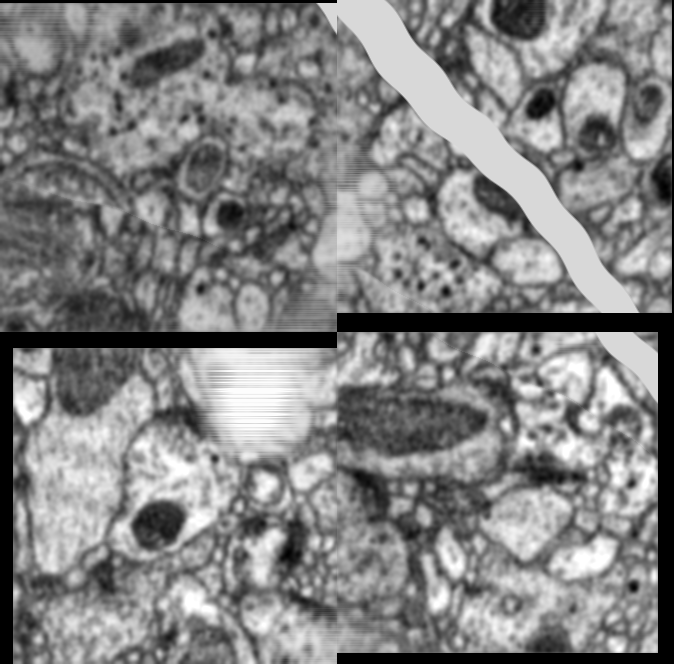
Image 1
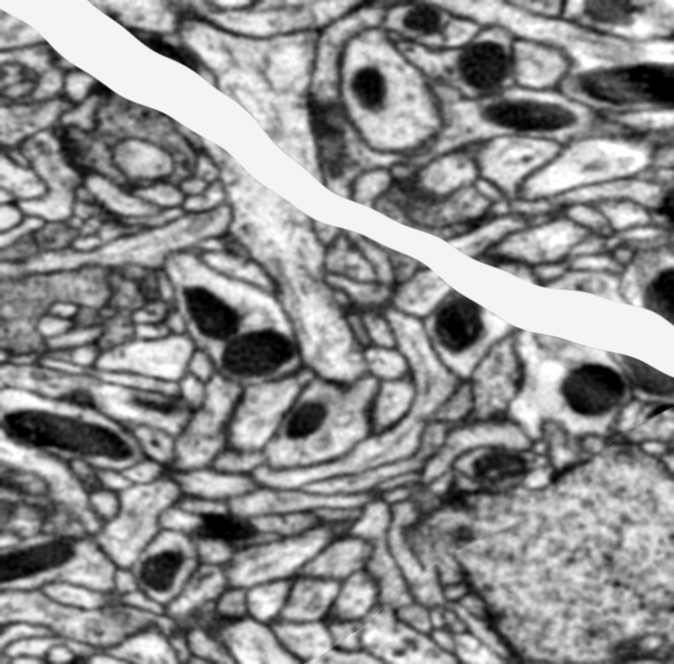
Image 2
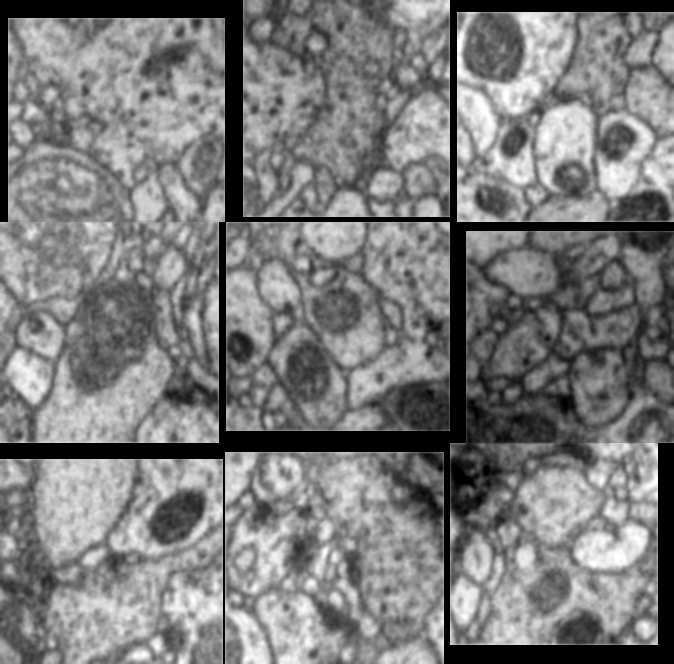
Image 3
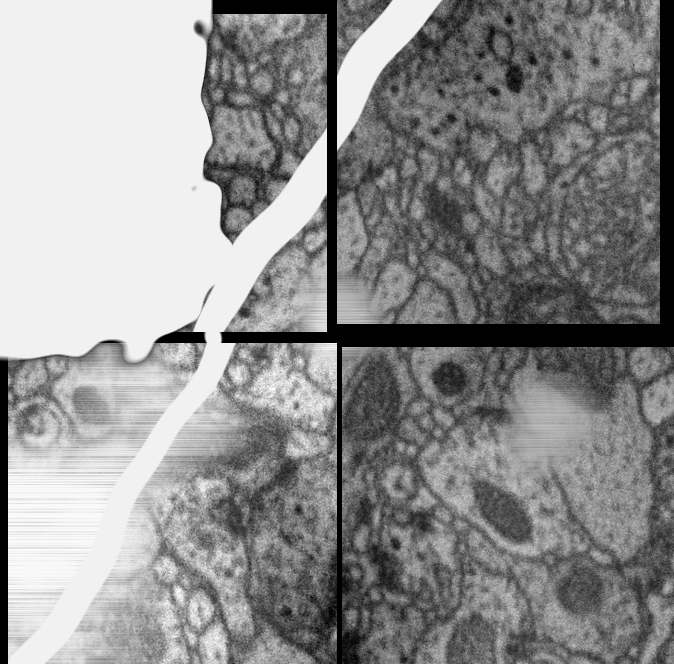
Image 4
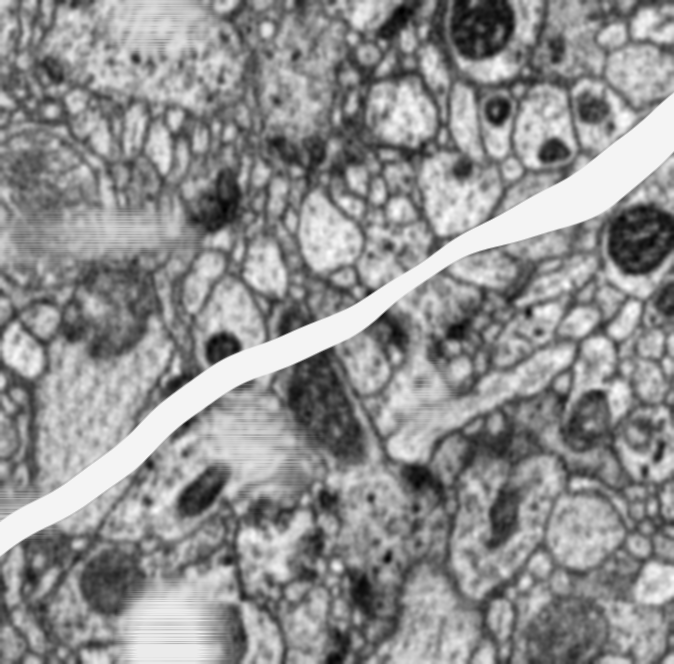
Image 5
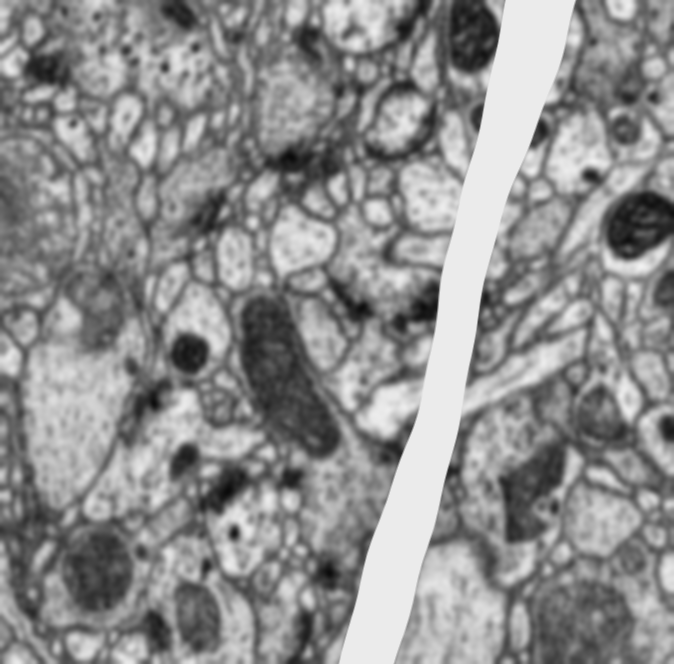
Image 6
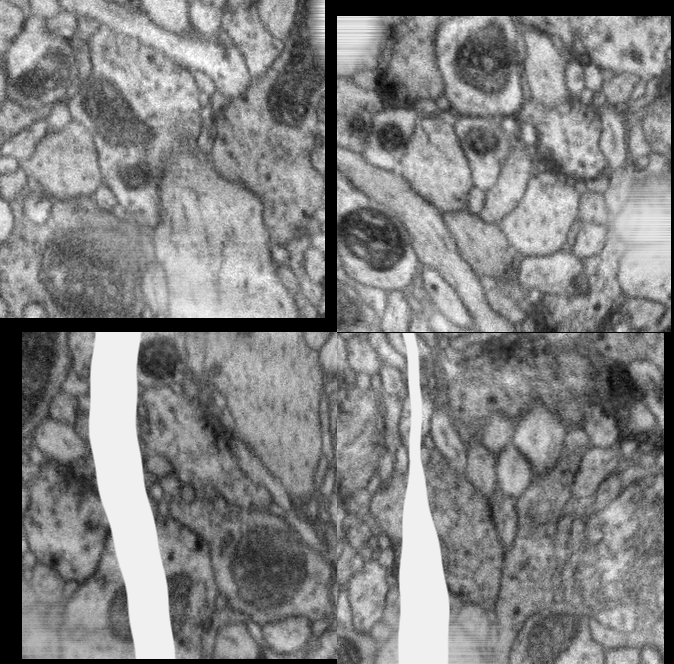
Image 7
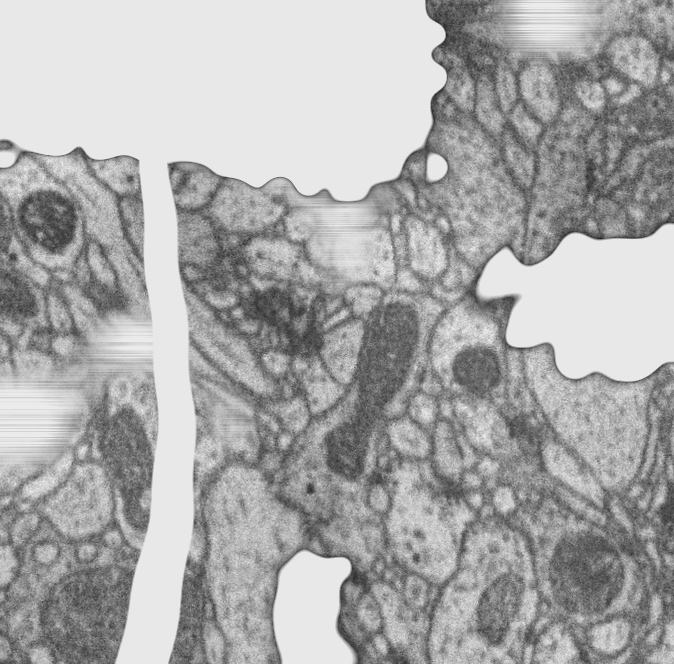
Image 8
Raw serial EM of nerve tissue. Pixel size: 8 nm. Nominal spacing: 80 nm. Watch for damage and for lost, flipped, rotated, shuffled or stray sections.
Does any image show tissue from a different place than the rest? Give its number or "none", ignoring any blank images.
2

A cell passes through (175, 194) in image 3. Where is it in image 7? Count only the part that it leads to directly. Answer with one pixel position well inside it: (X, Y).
(514, 472)

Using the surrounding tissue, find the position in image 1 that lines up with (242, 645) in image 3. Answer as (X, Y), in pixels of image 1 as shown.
(234, 652)

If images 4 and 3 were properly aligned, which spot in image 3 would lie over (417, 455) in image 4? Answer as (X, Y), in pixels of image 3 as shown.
(268, 425)

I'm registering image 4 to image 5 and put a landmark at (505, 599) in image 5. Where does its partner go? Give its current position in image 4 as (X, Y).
(196, 602)

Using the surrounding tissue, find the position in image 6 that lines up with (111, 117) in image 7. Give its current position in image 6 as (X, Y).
(548, 467)

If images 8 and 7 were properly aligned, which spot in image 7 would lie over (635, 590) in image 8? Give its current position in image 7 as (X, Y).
(320, 582)

